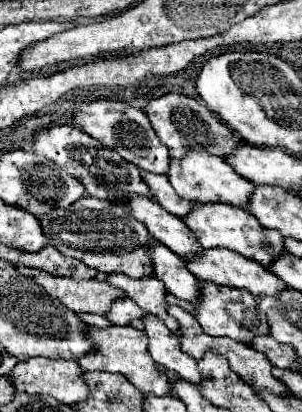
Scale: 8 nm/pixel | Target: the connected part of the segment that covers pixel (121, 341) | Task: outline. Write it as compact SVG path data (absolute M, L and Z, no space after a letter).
M88 326L88 336L92 342L92 350L86 352L82 358L78 358L78 366L86 370L104 370L104 372L120 372L126 376L128 382L132 382L142 394L156 394L164 396L170 392L170 382L164 374L158 372L156 362L148 354L148 338L142 330L136 330L132 326L108 326L108 328L98 328L98 326Z

